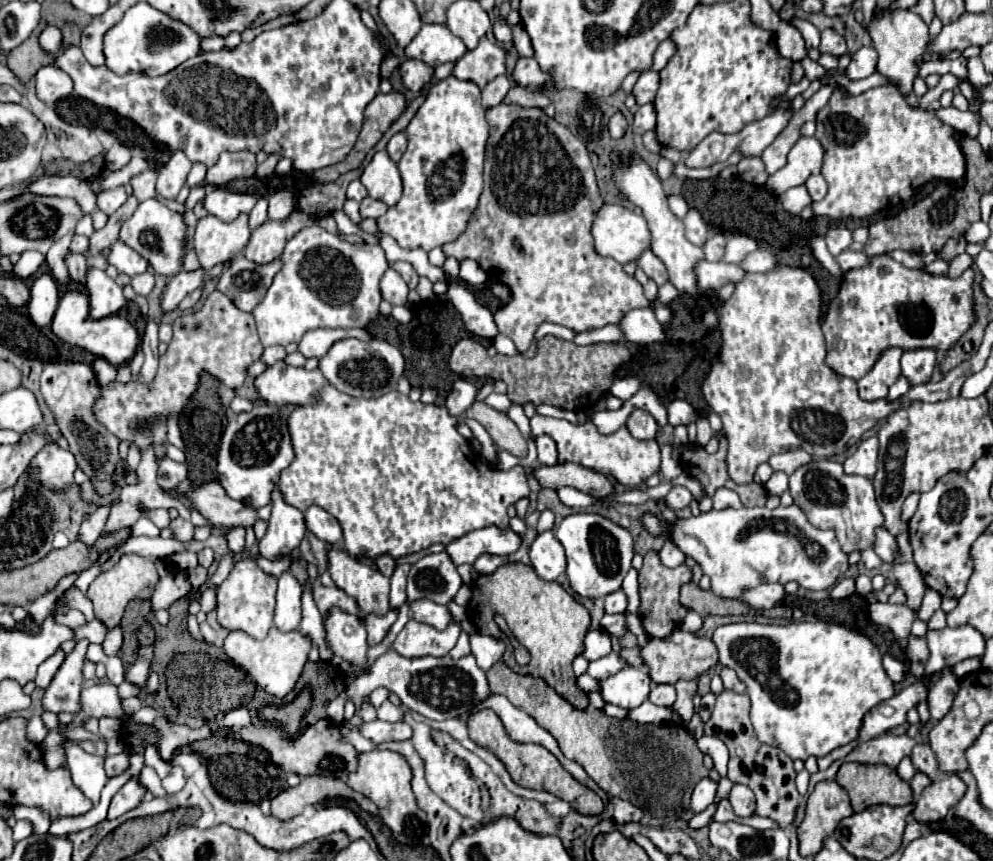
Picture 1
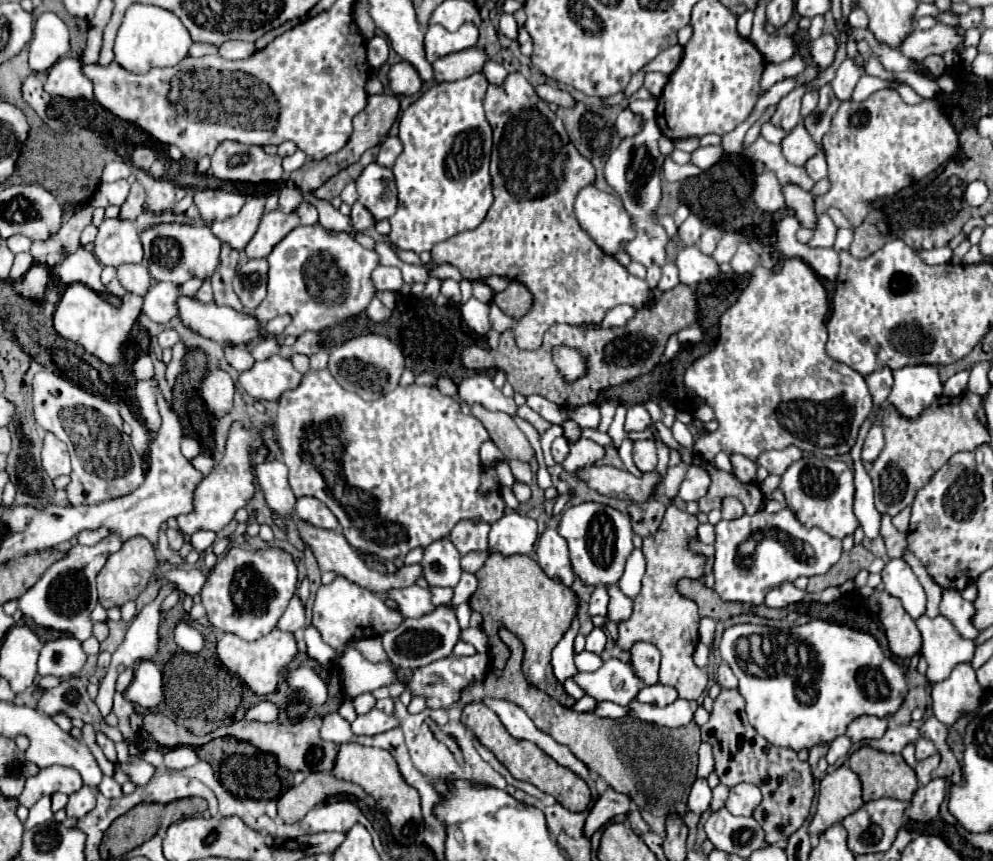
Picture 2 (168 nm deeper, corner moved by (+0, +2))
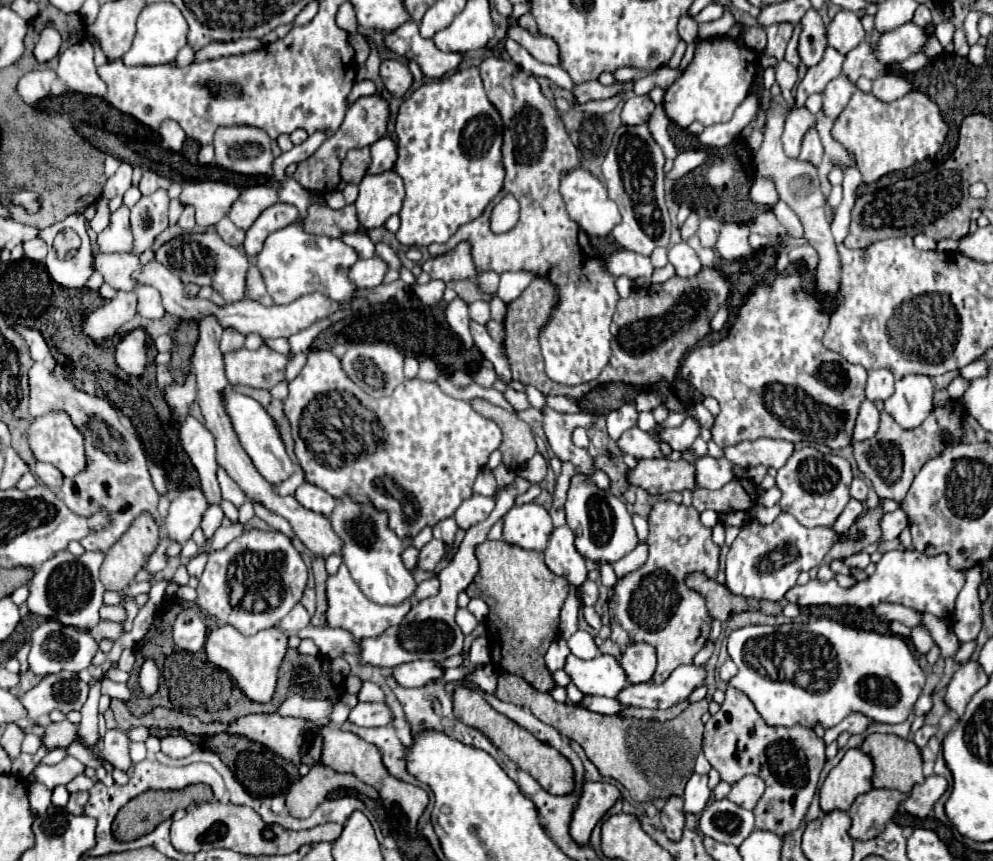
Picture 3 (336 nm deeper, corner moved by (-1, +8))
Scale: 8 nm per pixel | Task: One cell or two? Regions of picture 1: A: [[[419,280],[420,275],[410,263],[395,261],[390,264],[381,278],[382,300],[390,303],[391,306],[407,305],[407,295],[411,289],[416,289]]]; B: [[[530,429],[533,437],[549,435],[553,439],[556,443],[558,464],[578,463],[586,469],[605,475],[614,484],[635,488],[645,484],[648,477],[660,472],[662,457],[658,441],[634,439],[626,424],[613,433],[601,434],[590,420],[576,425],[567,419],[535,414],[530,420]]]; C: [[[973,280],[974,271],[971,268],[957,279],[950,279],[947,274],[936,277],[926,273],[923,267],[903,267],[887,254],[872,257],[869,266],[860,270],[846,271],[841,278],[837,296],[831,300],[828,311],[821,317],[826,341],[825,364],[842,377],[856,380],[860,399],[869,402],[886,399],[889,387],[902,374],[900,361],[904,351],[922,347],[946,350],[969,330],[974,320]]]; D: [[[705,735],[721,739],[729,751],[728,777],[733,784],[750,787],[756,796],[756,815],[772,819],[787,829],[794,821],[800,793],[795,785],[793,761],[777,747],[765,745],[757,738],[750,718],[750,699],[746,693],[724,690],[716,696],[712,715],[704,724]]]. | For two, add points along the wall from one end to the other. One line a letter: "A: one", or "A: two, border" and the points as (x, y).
A: two, border (390, 267), (400, 275), (410, 289)
B: one
C: two, border (904, 350), (899, 346), (890, 346), (878, 356), (867, 372), (856, 380)
D: one

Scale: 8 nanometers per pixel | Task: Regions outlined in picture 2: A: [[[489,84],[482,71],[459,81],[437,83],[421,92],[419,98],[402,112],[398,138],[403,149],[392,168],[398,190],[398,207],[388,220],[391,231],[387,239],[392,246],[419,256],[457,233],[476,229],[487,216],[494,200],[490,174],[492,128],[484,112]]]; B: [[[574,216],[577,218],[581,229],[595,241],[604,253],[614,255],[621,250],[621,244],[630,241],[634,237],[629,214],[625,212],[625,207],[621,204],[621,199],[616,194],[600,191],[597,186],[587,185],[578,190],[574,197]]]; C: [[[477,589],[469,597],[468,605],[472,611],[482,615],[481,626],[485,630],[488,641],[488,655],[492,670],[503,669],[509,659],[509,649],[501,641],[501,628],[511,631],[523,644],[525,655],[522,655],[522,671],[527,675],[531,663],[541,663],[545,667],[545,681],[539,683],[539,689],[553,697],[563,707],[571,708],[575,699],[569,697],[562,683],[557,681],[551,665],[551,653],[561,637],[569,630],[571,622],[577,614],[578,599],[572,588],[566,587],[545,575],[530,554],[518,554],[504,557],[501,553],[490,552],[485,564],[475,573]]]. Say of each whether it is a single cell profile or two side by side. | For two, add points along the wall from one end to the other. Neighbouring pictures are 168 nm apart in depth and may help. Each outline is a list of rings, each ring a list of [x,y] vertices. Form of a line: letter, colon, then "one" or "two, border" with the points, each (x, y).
A: one
B: one
C: one

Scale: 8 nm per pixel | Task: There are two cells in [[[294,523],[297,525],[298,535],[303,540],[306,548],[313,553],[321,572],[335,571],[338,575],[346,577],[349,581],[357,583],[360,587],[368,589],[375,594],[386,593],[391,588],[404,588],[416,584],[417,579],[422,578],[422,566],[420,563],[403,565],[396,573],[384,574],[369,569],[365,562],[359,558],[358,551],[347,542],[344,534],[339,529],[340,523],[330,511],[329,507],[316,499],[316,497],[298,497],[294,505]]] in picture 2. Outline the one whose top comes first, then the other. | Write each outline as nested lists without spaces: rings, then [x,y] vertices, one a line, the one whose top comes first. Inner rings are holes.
[[[298,497],[294,505],[294,517],[308,521],[322,529],[337,530],[340,523],[329,507],[316,497]]]
[[[295,518],[294,523],[297,525],[297,529],[299,529],[299,537],[303,540],[306,548],[310,549],[310,553],[313,553],[315,556],[321,572],[335,571],[338,575],[346,577],[349,581],[353,581],[353,583],[357,583],[360,587],[368,589],[368,591],[372,591],[375,594],[386,593],[391,588],[410,587],[416,584],[417,579],[422,578],[422,566],[420,563],[413,565],[404,564],[396,573],[378,573],[378,571],[373,571],[373,569],[369,569],[365,565],[365,562],[359,558],[358,551],[347,542],[341,531],[322,529],[322,527],[311,525],[308,521],[303,521],[299,518]]]

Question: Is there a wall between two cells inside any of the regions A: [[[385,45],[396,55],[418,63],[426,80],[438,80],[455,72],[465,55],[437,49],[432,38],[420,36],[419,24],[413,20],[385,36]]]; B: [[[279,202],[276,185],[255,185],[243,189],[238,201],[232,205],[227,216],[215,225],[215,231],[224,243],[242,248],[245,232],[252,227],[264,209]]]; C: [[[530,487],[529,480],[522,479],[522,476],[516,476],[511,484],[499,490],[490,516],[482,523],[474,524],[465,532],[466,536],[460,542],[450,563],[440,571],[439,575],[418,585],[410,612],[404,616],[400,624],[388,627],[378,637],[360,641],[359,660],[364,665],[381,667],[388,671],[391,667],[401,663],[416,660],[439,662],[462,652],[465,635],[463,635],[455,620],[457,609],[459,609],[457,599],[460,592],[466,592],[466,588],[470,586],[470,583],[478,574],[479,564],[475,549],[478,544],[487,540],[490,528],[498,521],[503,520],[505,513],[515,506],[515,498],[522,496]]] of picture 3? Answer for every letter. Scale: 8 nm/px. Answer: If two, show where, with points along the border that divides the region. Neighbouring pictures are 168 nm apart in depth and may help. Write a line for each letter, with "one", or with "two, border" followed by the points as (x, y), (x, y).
A: one
B: two, border (227, 216), (236, 226), (245, 231)
C: two, border (437, 576), (439, 587), (436, 594), (414, 602)

